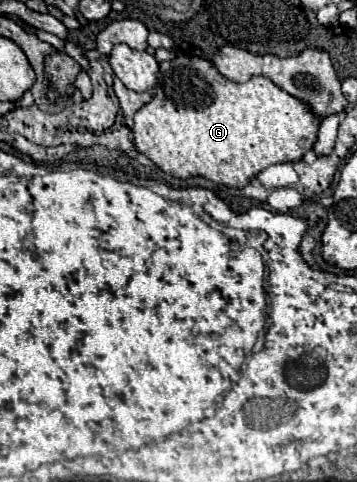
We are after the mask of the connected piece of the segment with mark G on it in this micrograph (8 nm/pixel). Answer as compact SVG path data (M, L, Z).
M178 56L160 64L154 96L134 114L132 132L138 152L146 154L164 172L178 178L204 176L212 182L242 188L270 164L300 160L304 152L314 146L320 122L320 114L316 114L306 102L284 92L264 74L238 84L222 76L210 60L198 56Z

